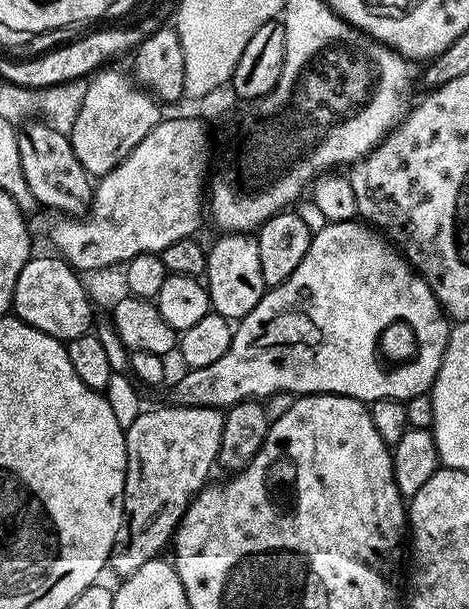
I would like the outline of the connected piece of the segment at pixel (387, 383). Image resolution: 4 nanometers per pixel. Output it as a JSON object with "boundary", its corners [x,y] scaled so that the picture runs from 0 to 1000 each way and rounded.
{"boundary":[[[761,360],[714,368],[697,365],[682,379],[663,386],[657,417],[648,417],[648,430],[640,430],[640,437],[631,437],[631,443],[623,443],[623,450],[603,466],[567,478],[550,501],[516,525],[505,527],[499,553],[486,575],[478,575],[478,581],[469,588],[461,588],[461,594],[452,594],[452,601],[426,601],[390,609],[390,617],[371,631],[369,662],[390,670],[418,667],[420,670],[480,673],[497,665],[514,663],[520,657],[574,654],[593,644],[625,644],[629,647],[706,644],[712,650],[748,650],[774,660],[810,654],[836,654],[864,660],[889,650],[910,649],[923,637],[925,624],[934,617],[947,589],[947,575],[955,568],[962,537],[962,527],[942,511],[942,502],[921,483],[917,471],[900,461],[900,455],[876,440],[872,427],[823,392],[817,383]]]}

